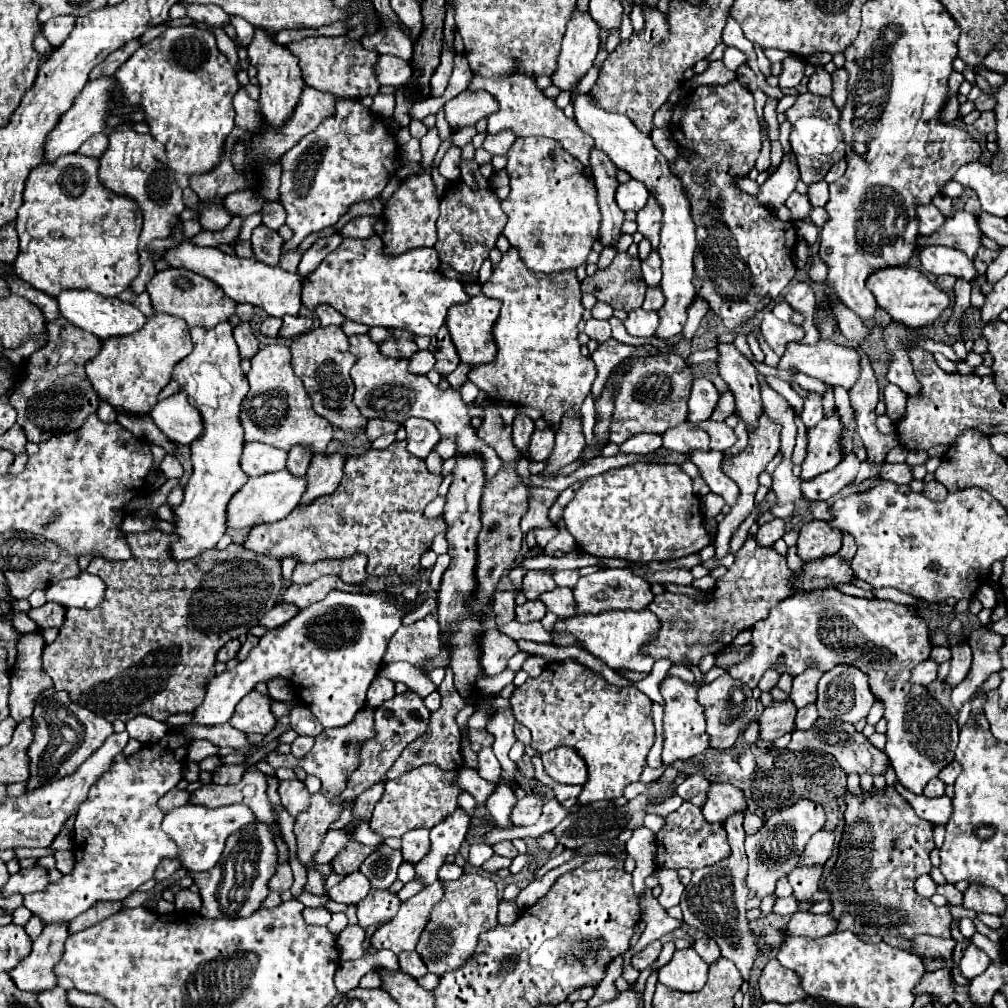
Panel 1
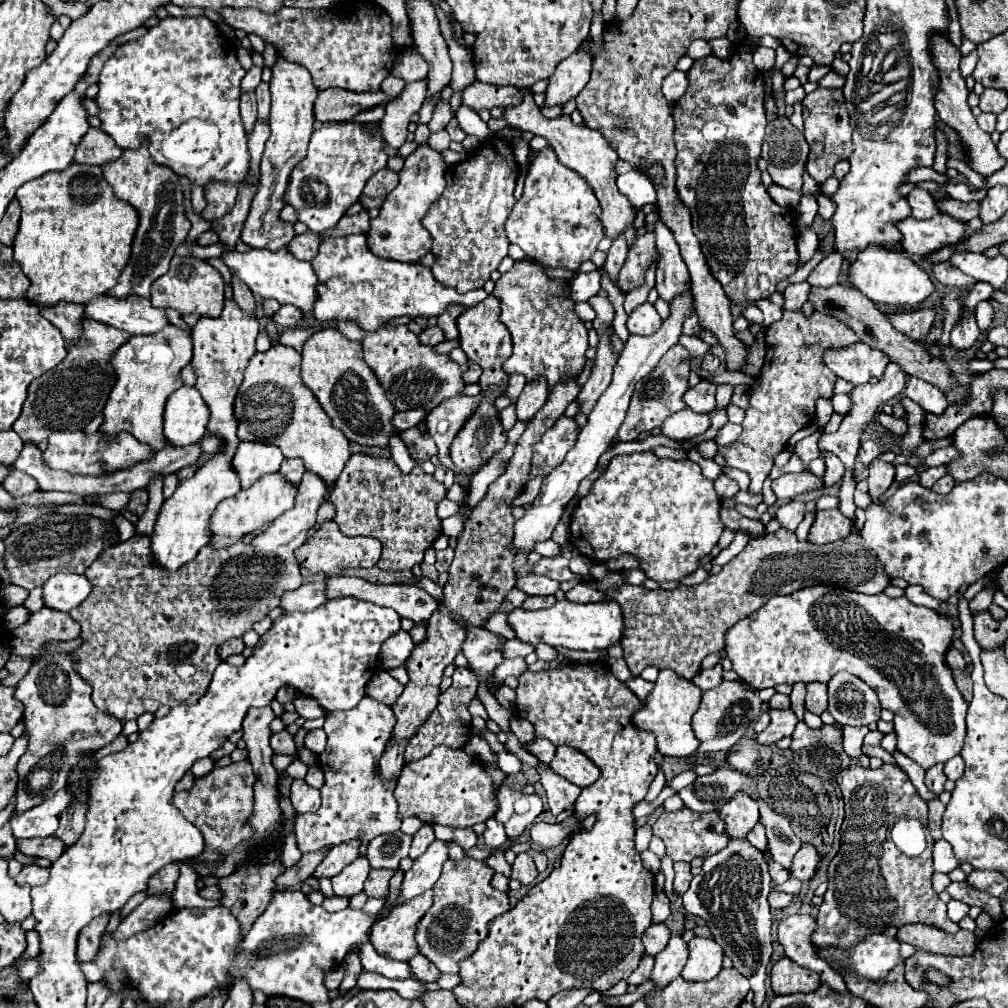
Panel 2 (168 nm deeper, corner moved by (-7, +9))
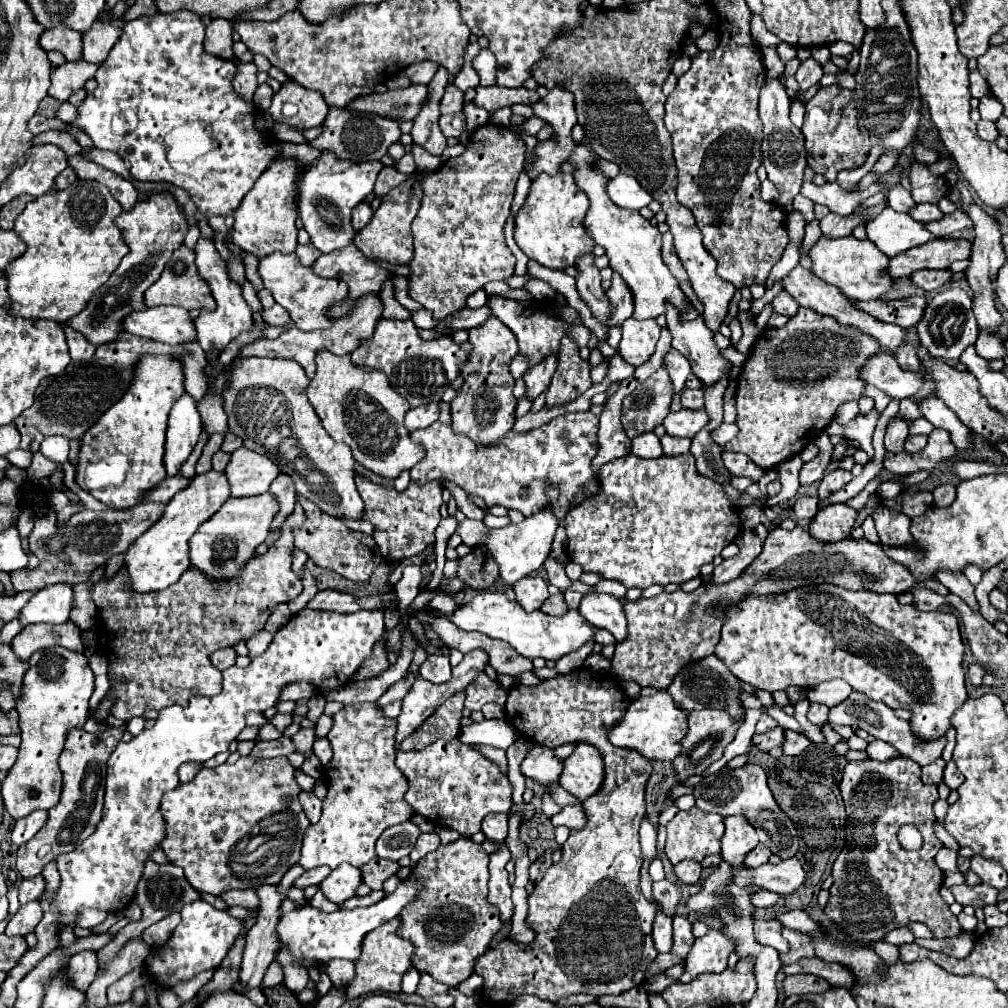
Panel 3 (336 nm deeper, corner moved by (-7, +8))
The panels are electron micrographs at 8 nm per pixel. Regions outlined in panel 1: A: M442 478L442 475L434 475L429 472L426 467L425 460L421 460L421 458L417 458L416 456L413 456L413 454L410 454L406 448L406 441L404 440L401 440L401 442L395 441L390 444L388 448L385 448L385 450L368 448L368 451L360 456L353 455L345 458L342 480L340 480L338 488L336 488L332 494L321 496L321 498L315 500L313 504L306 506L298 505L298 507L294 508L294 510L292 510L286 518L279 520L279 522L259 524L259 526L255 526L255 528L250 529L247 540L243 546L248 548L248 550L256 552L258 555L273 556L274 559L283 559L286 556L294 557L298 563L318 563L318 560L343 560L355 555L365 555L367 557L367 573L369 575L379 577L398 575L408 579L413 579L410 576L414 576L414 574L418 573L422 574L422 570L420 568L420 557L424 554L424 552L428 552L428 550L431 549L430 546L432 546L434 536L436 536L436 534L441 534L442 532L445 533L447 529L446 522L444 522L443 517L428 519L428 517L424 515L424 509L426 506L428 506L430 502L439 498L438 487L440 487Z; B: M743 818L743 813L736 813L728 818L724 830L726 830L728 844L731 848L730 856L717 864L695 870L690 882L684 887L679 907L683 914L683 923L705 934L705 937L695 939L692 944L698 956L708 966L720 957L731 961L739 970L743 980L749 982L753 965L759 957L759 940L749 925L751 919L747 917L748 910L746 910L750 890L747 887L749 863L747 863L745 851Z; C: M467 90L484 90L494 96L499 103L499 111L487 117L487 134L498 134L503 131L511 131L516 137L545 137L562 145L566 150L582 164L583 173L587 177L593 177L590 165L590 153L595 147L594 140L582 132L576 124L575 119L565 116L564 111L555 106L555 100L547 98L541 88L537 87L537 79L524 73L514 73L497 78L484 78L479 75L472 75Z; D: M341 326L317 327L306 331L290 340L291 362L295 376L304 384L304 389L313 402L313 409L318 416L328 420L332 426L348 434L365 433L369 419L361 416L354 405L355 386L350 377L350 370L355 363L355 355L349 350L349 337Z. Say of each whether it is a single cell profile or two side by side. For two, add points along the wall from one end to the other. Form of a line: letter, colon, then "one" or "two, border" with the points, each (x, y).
A: one
B: two, border (705, 937), (711, 937), (715, 941), (721, 956)
C: one
D: one

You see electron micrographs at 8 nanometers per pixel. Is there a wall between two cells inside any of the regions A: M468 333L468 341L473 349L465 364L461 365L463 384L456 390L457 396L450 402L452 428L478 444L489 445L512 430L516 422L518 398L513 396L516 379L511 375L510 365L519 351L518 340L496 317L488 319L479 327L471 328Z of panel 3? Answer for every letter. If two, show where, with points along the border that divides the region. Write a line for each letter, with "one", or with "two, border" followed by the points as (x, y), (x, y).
A: one

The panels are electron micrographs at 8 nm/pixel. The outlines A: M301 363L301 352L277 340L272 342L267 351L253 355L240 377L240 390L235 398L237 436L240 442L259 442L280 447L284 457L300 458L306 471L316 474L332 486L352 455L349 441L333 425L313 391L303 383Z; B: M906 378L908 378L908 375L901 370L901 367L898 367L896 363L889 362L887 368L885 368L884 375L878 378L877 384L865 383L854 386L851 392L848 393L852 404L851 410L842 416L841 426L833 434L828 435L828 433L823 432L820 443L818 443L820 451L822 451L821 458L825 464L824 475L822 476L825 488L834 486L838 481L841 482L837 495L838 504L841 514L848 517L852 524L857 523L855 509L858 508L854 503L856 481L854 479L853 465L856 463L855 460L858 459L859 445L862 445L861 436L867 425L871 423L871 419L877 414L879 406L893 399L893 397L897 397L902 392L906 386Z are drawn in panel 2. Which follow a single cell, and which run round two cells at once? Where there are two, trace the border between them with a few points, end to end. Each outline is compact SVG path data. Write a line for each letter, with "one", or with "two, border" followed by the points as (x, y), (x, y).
A: one
B: two, border (822, 452), (832, 452), (841, 461), (843, 470), (840, 481)

